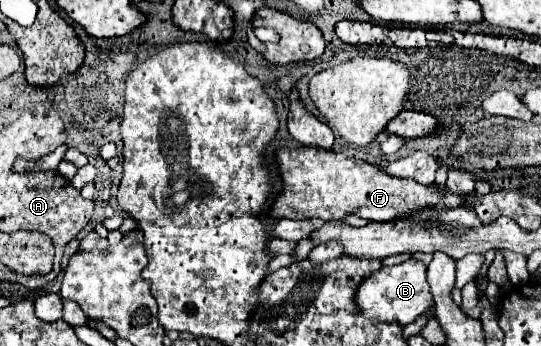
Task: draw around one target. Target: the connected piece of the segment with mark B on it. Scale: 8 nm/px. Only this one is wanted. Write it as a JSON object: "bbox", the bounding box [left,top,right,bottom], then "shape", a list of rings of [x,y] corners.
{"bbox":[355,260,433,326],"shape":[[[405,260],[395,266],[383,266],[371,276],[365,276],[355,290],[355,306],[361,316],[367,316],[369,320],[383,320],[391,322],[397,320],[401,326],[413,322],[417,316],[431,312],[433,298],[429,292],[429,284],[425,280],[425,264],[417,260]]]}

